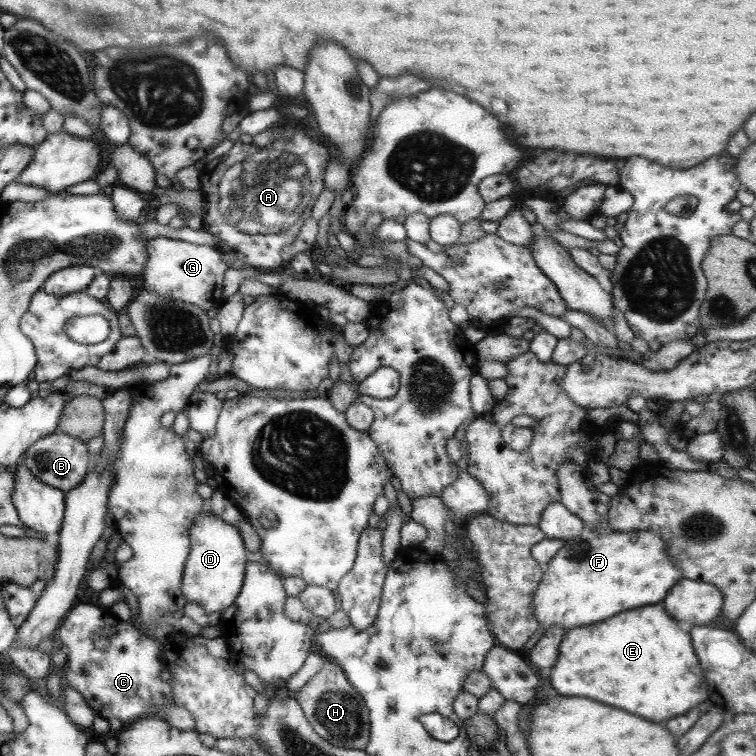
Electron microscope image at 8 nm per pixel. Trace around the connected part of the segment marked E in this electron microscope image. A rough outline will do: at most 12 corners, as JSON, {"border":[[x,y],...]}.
{"border":[[663,604],[565,631],[548,682],[661,722],[704,703]]}

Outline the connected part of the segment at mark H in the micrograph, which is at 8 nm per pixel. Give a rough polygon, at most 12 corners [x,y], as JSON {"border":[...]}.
{"border":[[337,663],[290,695],[313,732],[363,750],[367,707]]}

